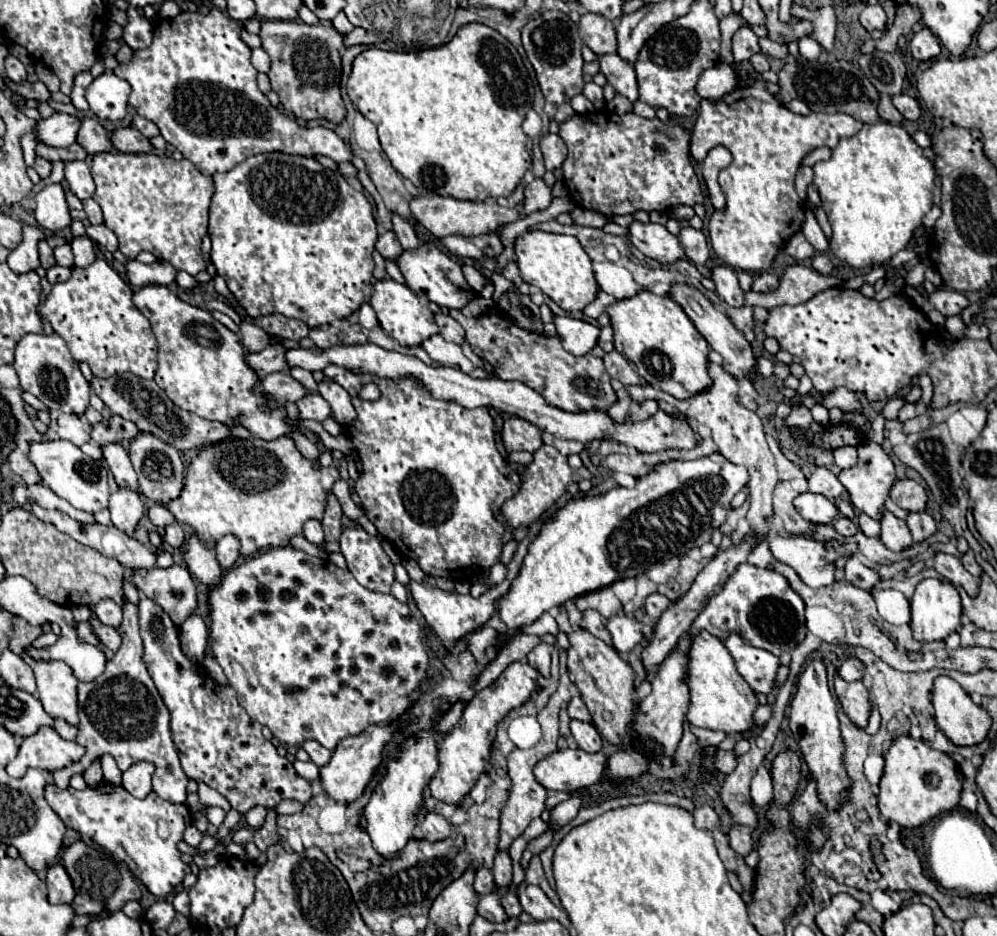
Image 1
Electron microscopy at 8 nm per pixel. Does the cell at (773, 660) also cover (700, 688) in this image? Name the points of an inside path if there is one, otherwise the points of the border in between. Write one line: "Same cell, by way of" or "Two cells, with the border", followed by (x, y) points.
Two cells, with the border (723, 641), (729, 653), (733, 656), (741, 677), (756, 692)

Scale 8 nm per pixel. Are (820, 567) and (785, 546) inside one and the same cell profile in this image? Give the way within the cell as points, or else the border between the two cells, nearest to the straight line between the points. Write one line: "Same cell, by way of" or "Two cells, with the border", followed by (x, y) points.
Same cell, by way of (820, 565), (810, 564)

